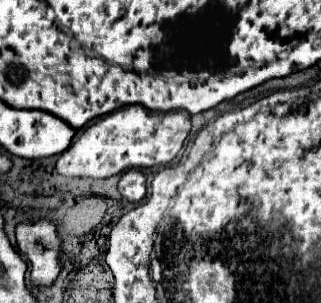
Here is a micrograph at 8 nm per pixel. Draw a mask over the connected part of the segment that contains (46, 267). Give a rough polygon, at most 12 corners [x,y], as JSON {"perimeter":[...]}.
{"perimeter":[[52,219],[16,225],[30,283],[50,287],[62,271]]}

